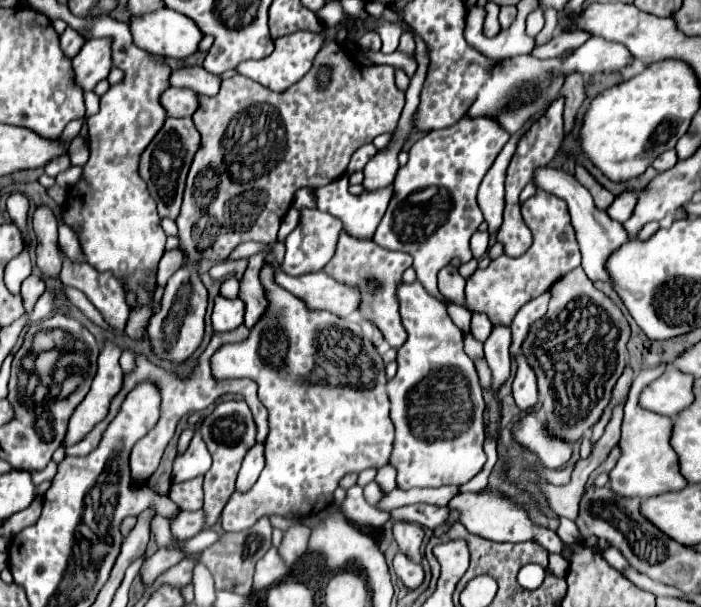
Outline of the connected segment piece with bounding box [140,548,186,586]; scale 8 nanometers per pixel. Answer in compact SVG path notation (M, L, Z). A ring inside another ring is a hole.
M158 548L158 552L150 558L146 558L140 574L142 574L142 582L144 586L150 586L164 570L168 570L170 566L178 564L186 554L178 548Z

